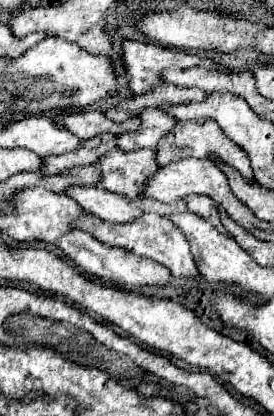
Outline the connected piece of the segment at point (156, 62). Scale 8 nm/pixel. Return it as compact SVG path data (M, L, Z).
M124 40L122 42L122 60L124 60L124 74L128 78L128 88L134 94L150 92L160 84L158 72L162 72L168 66L216 66L222 68L214 60L204 60L194 54L182 52L178 48L164 48L148 42L134 42Z

